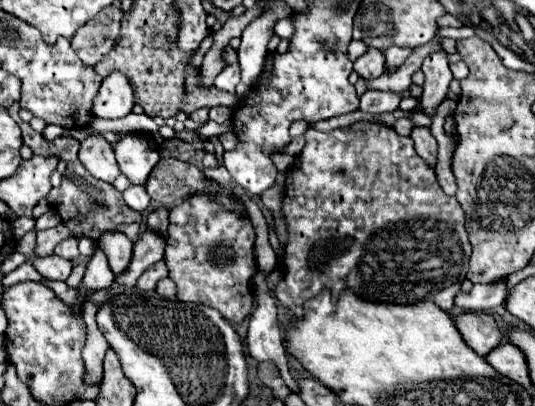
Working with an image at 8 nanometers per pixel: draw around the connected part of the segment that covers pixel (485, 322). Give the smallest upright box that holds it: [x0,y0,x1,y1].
[455,312,505,356]

